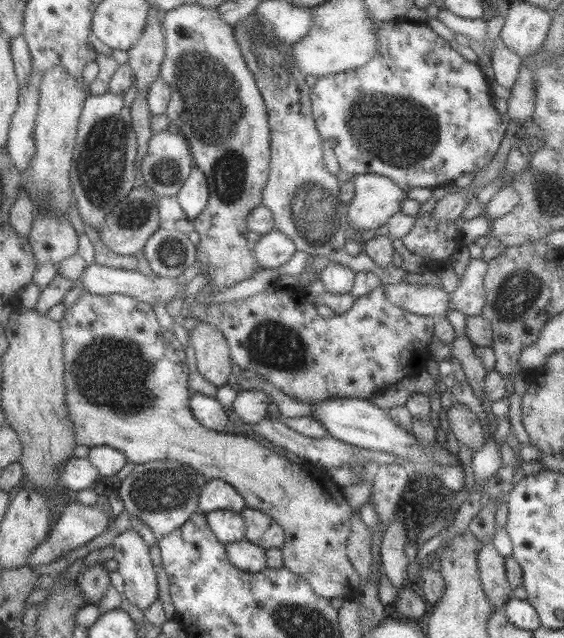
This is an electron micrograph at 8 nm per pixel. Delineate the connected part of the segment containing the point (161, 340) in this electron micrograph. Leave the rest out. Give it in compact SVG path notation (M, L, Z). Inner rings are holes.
M85 292L80 294L79 299L70 307L65 307L65 315L63 320L59 322L63 335L63 353L64 353L64 385L66 386L66 406L69 410L71 421L74 423L75 443L77 445L87 446L89 448L101 445L110 446L113 449L121 451L129 462L134 464L144 464L150 461L171 460L191 466L195 471L204 475L207 479L221 479L232 485L245 500L245 505L250 508L261 510L263 513L270 515L279 525L283 526L286 540L282 545L282 556L284 566L291 570L295 575L303 576L305 581L309 583L309 587L313 589L313 593L326 597L327 599L361 599L362 597L362 580L361 576L349 561L347 542L351 535L351 516L354 509L351 508L349 501L343 497L341 486L337 485L331 477L323 475L328 468L322 466L321 469L315 469L308 463L296 463L286 456L279 456L275 451L267 449L255 441L252 437L241 437L241 435L231 435L230 433L218 432L205 427L194 415L190 406L191 396L189 393L189 373L190 369L187 364L186 351L179 342L179 339L172 331L167 331L159 325L154 307L143 301L135 299L135 297L124 294L108 294L99 296ZM329 486L329 495L324 492L322 487Z

